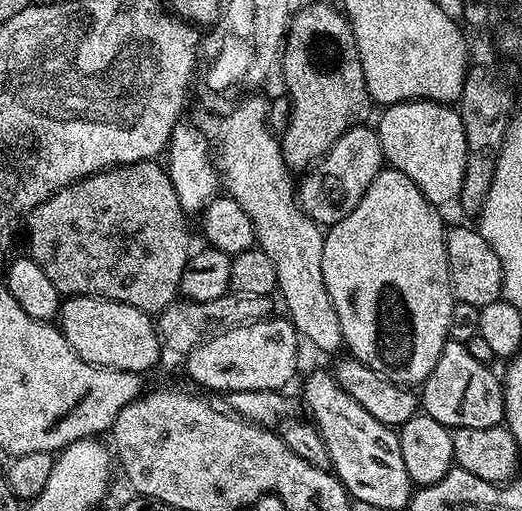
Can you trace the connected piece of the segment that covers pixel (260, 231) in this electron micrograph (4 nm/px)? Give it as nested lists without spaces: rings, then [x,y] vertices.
[[[248,98],[241,110],[233,114],[204,114],[198,121],[198,129],[208,140],[214,155],[216,173],[220,175],[223,189],[227,197],[232,198],[250,216],[252,227],[256,232],[256,246],[274,264],[274,272],[278,272],[276,288],[279,297],[284,297],[287,317],[296,326],[297,335],[301,339],[313,342],[320,350],[332,354],[344,346],[342,324],[338,324],[338,312],[334,312],[334,304],[330,300],[330,292],[326,288],[326,280],[322,280],[322,248],[325,231],[313,218],[301,208],[298,201],[298,186],[294,181],[293,171],[289,170],[280,151],[280,139],[272,133],[268,126],[268,103],[265,98]]]

